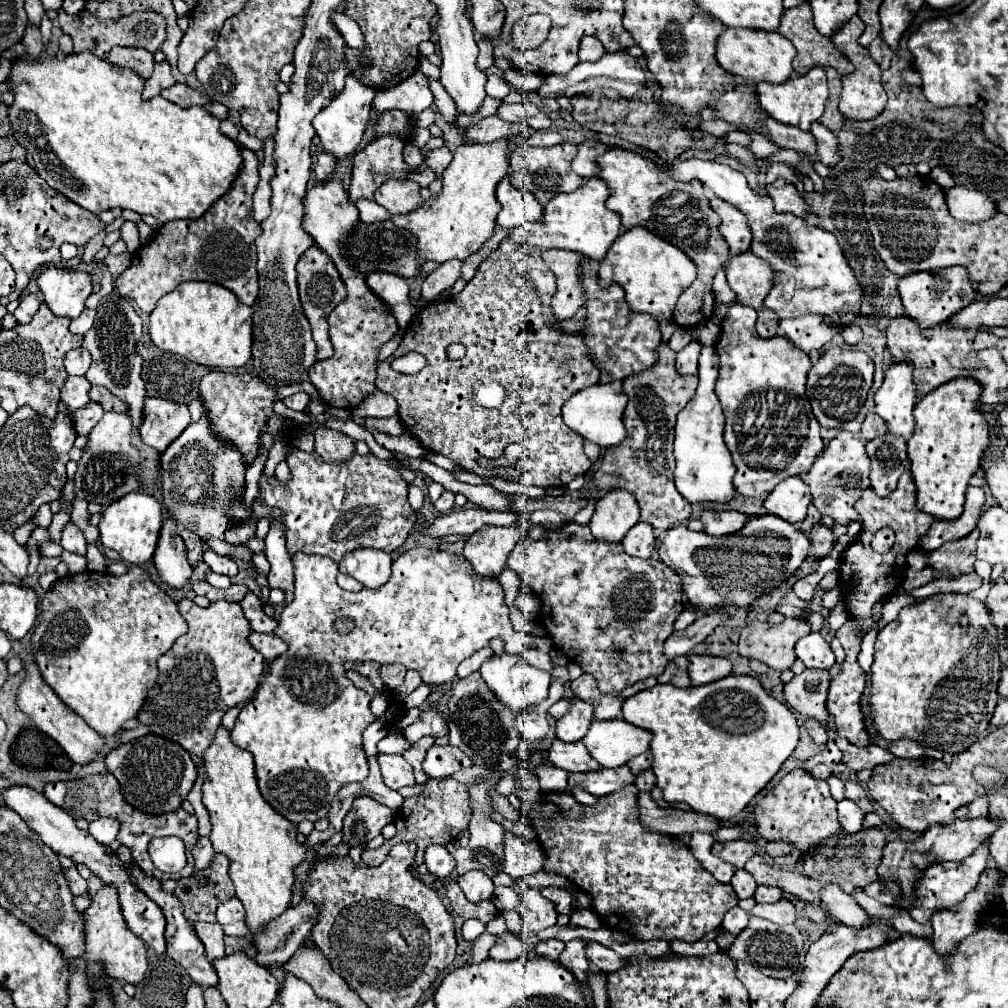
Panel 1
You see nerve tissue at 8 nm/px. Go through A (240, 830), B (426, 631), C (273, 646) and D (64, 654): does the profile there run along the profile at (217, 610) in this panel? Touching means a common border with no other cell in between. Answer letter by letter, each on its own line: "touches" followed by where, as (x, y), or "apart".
A: touches (212, 741)
B: touches (258, 686)
C: touches (256, 650)
D: touches (162, 655)

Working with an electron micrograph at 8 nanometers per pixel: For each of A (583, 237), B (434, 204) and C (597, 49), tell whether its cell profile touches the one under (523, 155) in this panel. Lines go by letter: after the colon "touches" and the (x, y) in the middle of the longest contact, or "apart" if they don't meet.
A: touches (564, 192)
B: touches (509, 166)
C: apart

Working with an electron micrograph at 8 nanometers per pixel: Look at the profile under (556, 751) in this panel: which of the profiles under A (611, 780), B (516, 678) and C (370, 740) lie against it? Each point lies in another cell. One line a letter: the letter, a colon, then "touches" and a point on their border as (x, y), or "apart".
A: touches (584, 771)
B: apart
C: apart

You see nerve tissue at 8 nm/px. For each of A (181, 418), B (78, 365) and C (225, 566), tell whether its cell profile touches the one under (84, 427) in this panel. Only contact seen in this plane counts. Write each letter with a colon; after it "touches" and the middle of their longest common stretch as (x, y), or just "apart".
A: apart
B: apart
C: apart

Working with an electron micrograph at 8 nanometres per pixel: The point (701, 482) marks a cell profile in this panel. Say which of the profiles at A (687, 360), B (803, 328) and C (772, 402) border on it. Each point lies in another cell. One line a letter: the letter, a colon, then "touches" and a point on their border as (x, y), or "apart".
A: touches (698, 359)
B: apart
C: touches (725, 420)

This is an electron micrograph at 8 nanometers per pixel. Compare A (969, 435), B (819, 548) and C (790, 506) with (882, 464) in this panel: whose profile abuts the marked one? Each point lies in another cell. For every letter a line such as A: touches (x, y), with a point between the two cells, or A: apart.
A: touches (907, 454)
B: apart
C: apart

